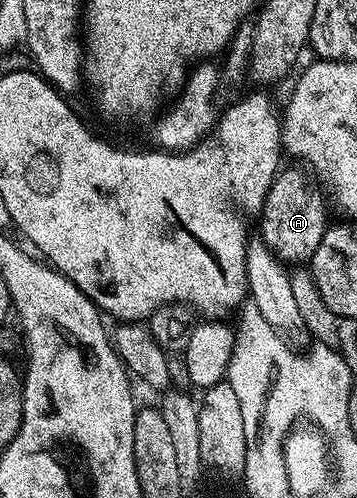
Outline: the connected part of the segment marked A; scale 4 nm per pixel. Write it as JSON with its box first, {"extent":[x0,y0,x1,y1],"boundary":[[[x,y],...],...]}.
{"extent":[257,168,329,267],"boundary":[[[302,168],[286,169],[275,174],[275,182],[269,187],[263,212],[257,217],[258,236],[284,266],[299,267],[310,262],[313,251],[317,251],[317,243],[321,243],[325,235],[329,225],[329,201],[324,190]]]}

